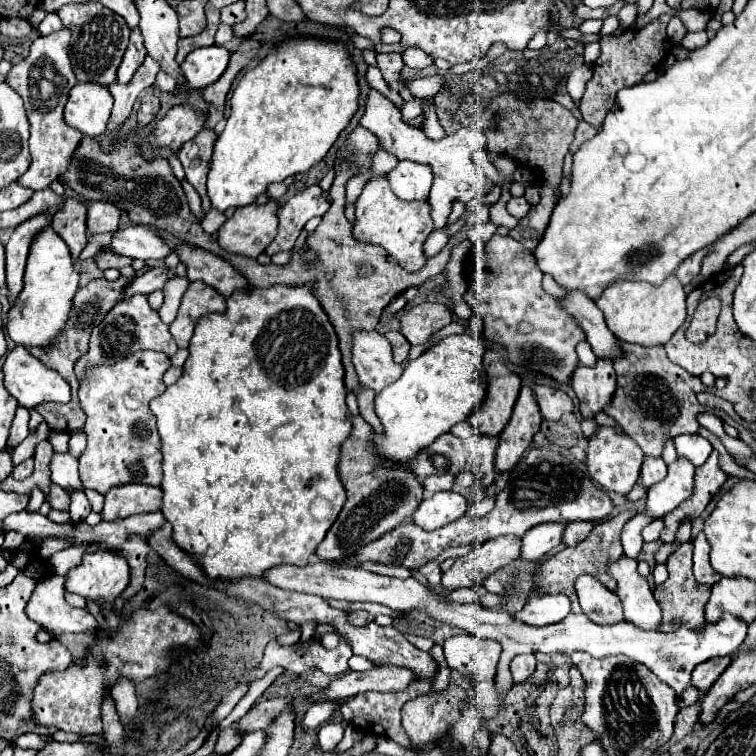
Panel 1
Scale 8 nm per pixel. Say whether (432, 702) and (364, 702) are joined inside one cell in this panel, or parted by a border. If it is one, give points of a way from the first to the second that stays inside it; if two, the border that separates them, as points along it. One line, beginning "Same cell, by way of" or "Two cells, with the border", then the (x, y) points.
Two cells, with the border (414, 748), (402, 724), (402, 708), (407, 701), (430, 693)

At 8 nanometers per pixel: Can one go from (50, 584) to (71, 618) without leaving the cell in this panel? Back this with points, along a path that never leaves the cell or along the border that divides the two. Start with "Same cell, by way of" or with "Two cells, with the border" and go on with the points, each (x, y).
Same cell, by way of (69, 619)

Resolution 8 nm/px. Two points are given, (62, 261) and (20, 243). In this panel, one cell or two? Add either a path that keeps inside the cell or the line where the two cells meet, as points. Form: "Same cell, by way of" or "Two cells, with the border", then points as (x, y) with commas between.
Two cells, with the border (11, 304), (14, 304), (14, 300), (23, 290), (26, 262), (31, 245), (35, 242), (35, 237), (38, 237), (43, 229), (50, 227)

